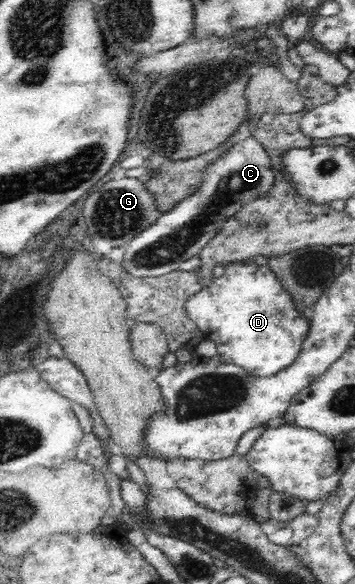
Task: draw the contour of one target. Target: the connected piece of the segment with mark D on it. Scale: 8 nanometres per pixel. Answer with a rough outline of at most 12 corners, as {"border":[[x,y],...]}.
{"border":[[268,263],[225,271],[185,303],[225,363],[293,365],[311,320]]}

